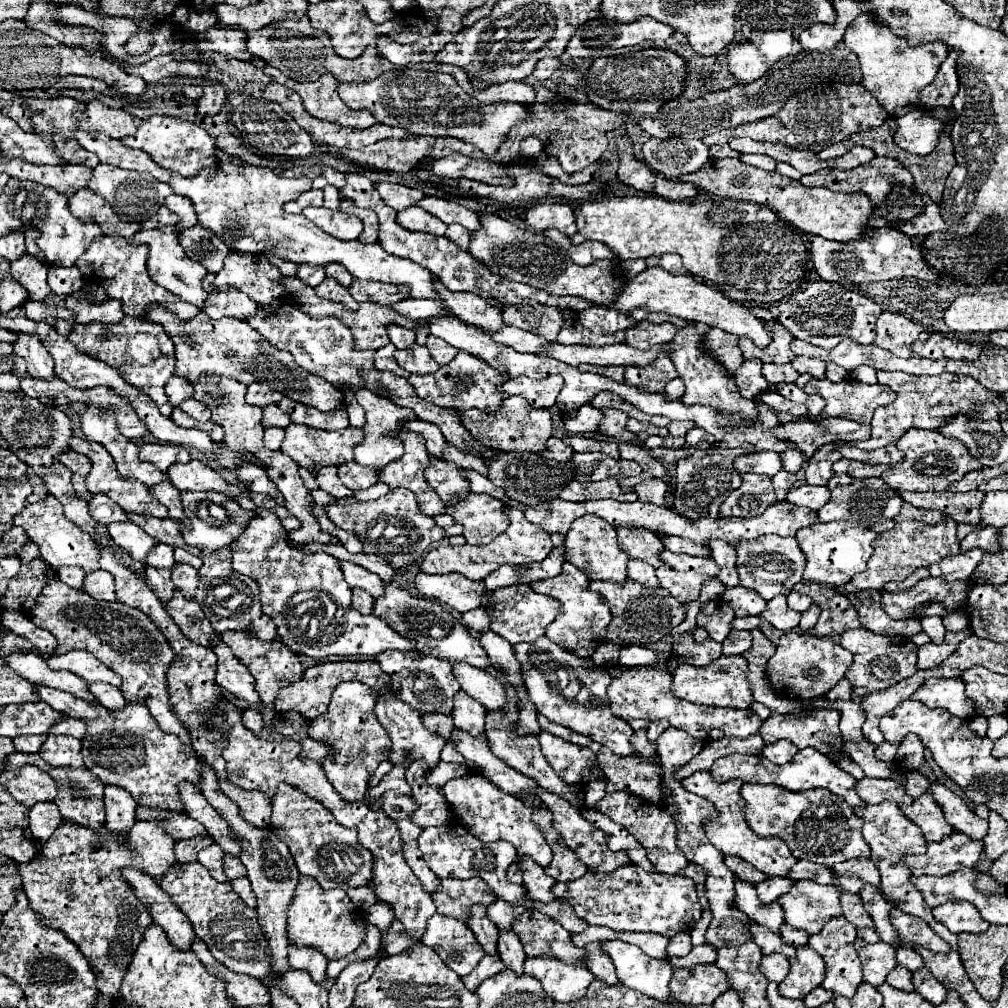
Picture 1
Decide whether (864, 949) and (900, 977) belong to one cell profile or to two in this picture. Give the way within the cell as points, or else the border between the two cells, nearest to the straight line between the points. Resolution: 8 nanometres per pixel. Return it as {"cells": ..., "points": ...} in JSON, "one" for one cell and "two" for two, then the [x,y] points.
{"cells":"two","points":[[886,982],[888,974],[895,967],[897,967],[898,964]]}

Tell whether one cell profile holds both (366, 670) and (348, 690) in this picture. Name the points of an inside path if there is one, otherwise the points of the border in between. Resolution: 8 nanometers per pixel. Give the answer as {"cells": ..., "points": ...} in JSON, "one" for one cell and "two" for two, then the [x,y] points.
{"cells":"two","points":[[307,722],[327,712],[331,695],[340,682],[357,680],[365,683],[365,685],[369,685],[371,689],[374,689],[375,693]]}

